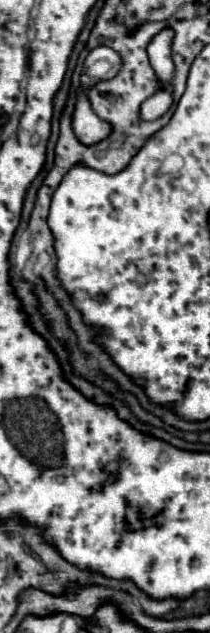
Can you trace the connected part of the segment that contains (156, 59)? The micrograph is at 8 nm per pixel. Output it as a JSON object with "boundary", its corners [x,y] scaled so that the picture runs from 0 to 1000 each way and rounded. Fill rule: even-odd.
{"boundary":[[[819,46],[762,49],[714,68],[714,100],[752,122],[762,141],[800,137],[829,122],[829,100],[819,100]]]}

